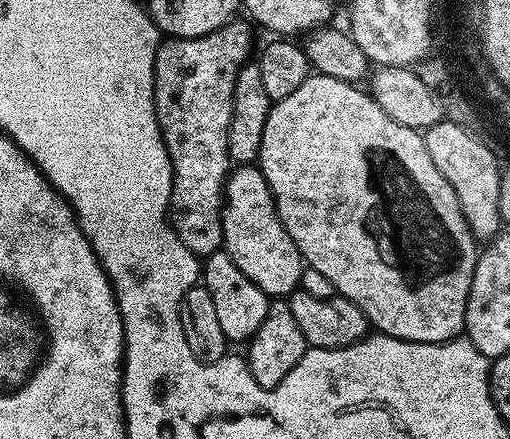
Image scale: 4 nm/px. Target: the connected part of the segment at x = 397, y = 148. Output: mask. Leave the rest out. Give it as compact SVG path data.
M314 72L292 96L273 103L270 107L268 124L264 124L264 140L260 140L260 156L256 163L262 175L268 180L270 190L274 194L274 202L278 206L278 215L296 248L302 254L303 263L309 269L322 273L327 280L332 280L335 291L341 297L352 300L364 312L367 323L377 333L387 334L409 342L448 342L463 333L466 324L466 305L468 292L472 288L472 276L476 272L476 264L480 253L479 239L468 228L468 220L464 220L464 212L460 200L456 200L456 192L440 168L432 164L432 156L428 156L425 137L412 128L404 128L404 124L396 124L392 116L388 116L370 97L365 89L357 85L336 80L332 76Z

